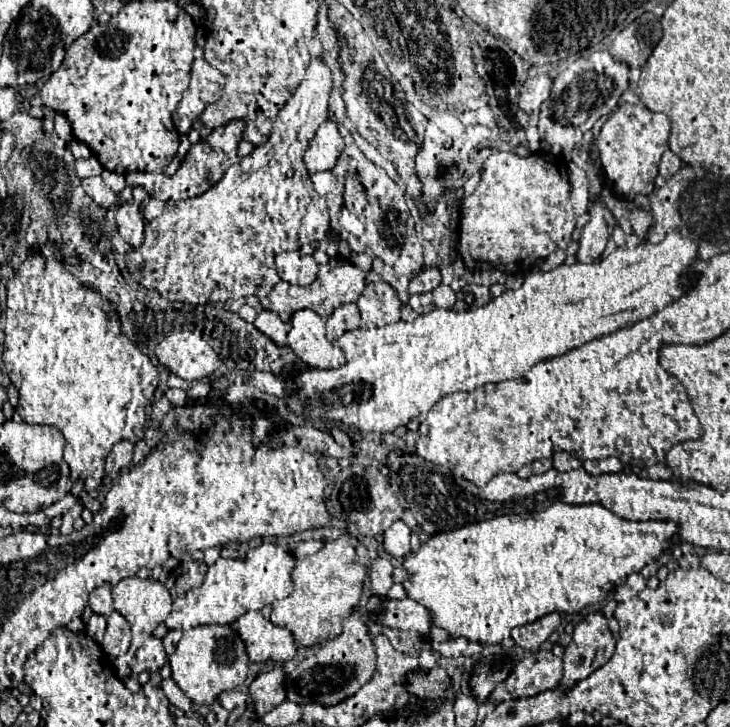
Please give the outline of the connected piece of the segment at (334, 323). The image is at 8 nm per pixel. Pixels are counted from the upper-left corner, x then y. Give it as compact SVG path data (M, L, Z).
M341 304L329 318L327 318L327 340L331 344L337 344L339 336L347 330L359 328L359 310L355 304Z

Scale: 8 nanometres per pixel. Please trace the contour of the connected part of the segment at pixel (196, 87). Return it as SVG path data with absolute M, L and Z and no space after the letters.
M203 58L191 64L191 82L187 92L183 92L181 102L171 114L171 120L179 134L187 134L191 130L193 120L201 116L207 104L217 102L223 90L225 78L219 70L209 66Z

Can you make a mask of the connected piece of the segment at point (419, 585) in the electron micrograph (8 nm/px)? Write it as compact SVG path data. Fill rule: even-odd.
M555 502L534 516L497 516L465 524L457 530L445 530L429 536L417 552L403 558L407 580L403 582L407 598L423 604L431 624L449 636L463 636L469 642L499 644L509 638L509 630L543 618L551 612L579 612L603 600L603 590L617 584L629 572L651 564L661 550L669 548L669 538L677 534L673 522L661 520L625 520L601 504Z

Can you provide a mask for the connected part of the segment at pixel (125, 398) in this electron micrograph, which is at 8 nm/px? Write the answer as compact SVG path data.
M47 242L39 252L33 250L7 284L3 366L19 392L15 410L25 422L51 424L63 432L67 440L65 462L71 468L71 482L83 480L87 490L97 488L103 476L105 456L115 442L141 439L141 430L145 430L147 424L147 410L159 386L157 366L113 324L109 311L109 302L105 302L97 290L81 284L71 264L55 254L53 242Z

